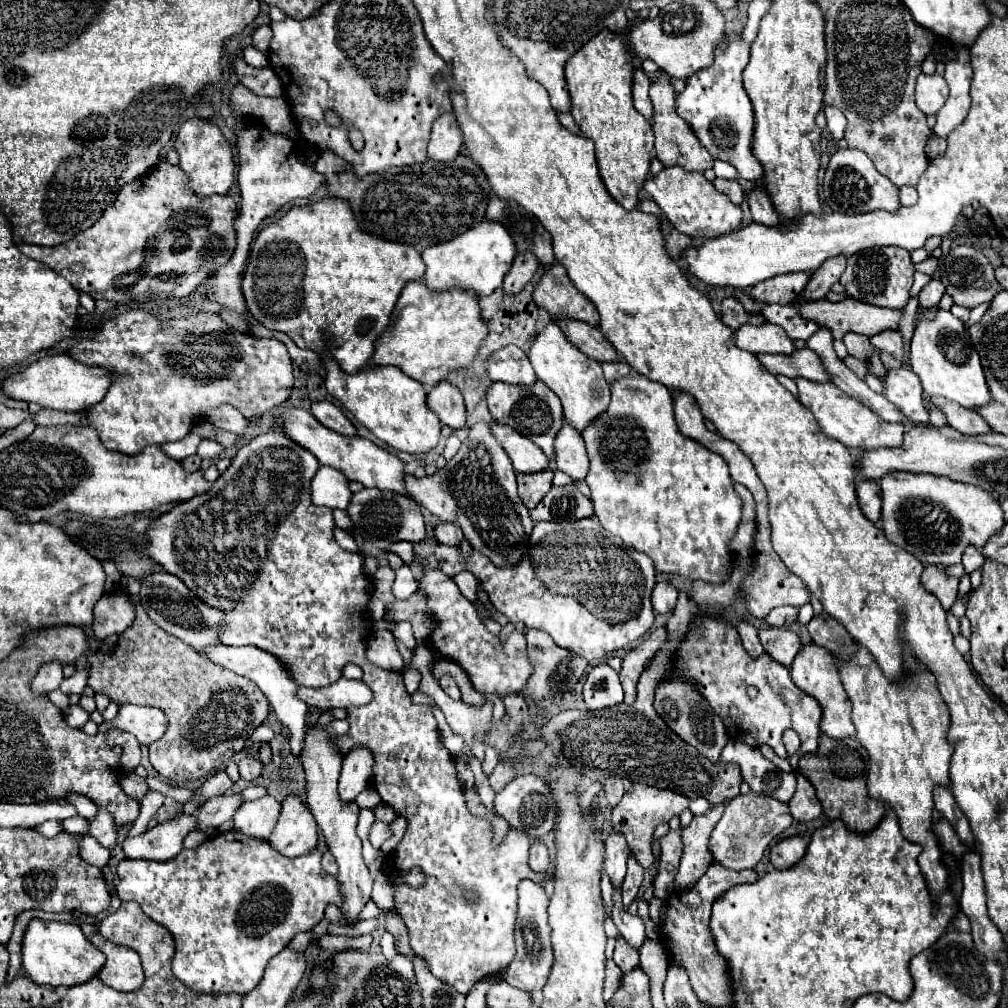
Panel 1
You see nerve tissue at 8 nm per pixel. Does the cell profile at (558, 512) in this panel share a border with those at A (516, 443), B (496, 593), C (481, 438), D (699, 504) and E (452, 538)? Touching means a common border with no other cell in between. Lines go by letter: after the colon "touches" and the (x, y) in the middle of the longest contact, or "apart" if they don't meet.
A: apart
B: touches (563, 520)
C: touches (531, 517)
D: touches (593, 507)
E: apart

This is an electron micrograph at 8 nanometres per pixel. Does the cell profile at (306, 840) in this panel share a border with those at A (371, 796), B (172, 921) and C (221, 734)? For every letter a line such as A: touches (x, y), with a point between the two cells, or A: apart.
A: apart
B: touches (284, 855)
C: apart

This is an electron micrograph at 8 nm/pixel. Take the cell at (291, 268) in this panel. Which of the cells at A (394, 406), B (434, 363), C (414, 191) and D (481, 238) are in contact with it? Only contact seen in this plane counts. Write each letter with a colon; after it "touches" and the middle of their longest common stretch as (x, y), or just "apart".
A: touches (342, 369)
B: touches (390, 317)
C: touches (367, 232)
D: touches (423, 263)

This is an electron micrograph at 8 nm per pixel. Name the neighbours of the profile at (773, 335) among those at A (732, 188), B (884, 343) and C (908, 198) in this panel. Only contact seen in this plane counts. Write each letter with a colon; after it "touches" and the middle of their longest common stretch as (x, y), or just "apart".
A: apart
B: apart
C: apart

